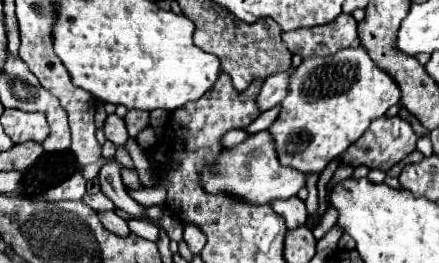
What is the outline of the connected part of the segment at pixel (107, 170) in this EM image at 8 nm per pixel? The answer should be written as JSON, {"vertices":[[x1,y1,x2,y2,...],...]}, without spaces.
{"vertices":[[108,162,100,168,98,172,98,182,102,186,102,192,114,202,116,208,124,210,126,214,138,218,138,220,144,220,144,222,152,222,150,216,146,214,146,208,142,204,138,204,136,200,130,198,130,194,126,192,126,186,122,184,122,178,120,178,120,168,116,162]]}

